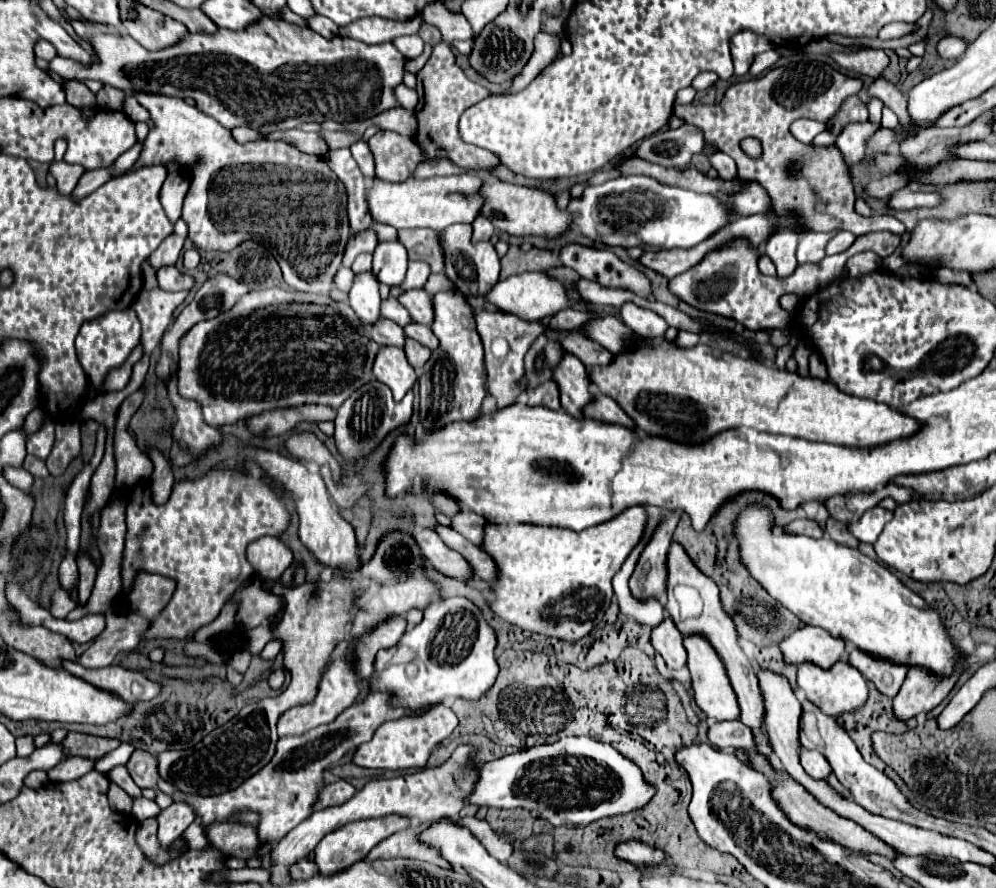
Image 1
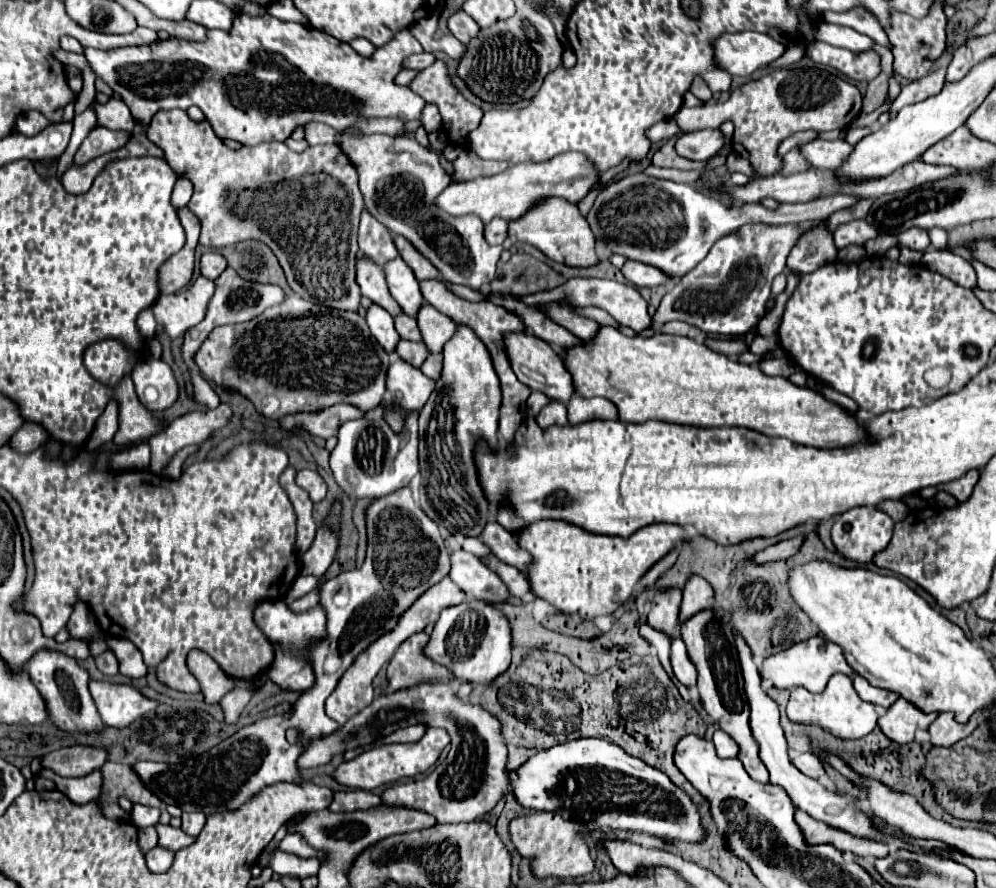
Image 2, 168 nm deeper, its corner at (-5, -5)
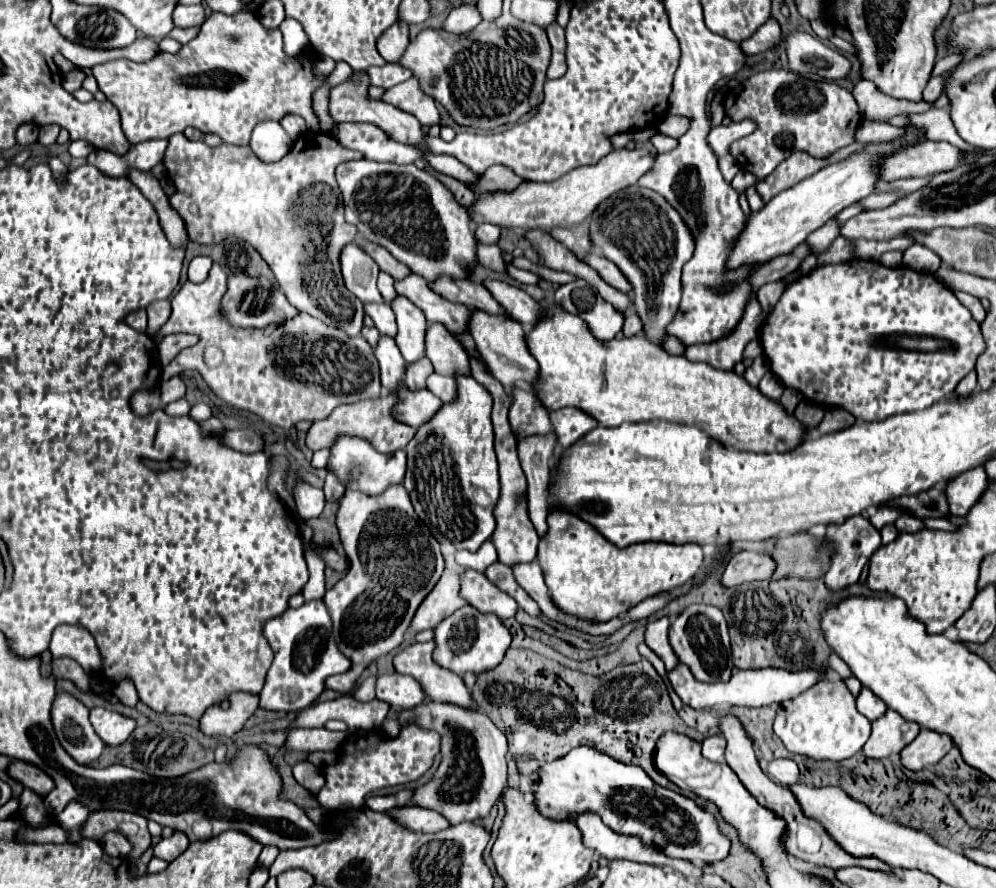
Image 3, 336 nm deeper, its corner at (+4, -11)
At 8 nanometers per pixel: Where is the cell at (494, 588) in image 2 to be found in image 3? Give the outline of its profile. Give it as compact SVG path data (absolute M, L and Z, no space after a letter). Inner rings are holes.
M471 568L461 574L459 596L479 612L497 614L501 620L513 618L517 612L517 602L509 594L501 592L485 574Z

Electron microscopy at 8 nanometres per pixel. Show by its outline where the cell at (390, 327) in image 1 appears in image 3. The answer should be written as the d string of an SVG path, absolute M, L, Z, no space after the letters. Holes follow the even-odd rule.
M423 356L417 362L407 364L407 370L405 370L405 376L403 376L405 384L409 384L409 388L425 388L425 380L427 380L429 372L433 372L433 366Z

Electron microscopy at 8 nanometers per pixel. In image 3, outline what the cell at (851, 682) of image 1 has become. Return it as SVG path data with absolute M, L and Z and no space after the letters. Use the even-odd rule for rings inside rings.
M823 678L813 688L803 692L803 696L781 702L781 706L777 710L773 730L783 740L785 748L793 754L803 754L803 756L809 756L809 758L815 758L815 760L845 760L845 758L857 754L863 748L863 744L867 742L867 738L871 734L871 722L857 712L855 698L845 688L843 680L831 682L831 680Z

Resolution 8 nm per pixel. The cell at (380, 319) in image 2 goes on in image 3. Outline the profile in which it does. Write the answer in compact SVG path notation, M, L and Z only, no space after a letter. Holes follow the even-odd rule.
M381 334L375 346L375 358L379 360L381 366L381 384L387 390L395 390L399 380L403 380L405 374L405 360L395 344L393 338Z

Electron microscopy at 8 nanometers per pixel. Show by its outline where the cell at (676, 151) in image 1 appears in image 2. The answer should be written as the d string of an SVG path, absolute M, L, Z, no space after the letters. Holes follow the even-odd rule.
M708 128L682 134L676 142L676 152L688 160L702 162L716 156L724 146L732 146L730 138L726 138L718 128Z

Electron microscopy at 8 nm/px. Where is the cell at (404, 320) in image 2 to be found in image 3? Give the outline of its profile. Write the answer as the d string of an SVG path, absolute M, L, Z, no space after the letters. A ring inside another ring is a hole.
M369 304L369 306L365 306L365 312L373 318L375 328L377 328L381 334L387 334L387 336L395 336L395 334L397 334L395 314L393 314L393 310L389 308L389 304Z

